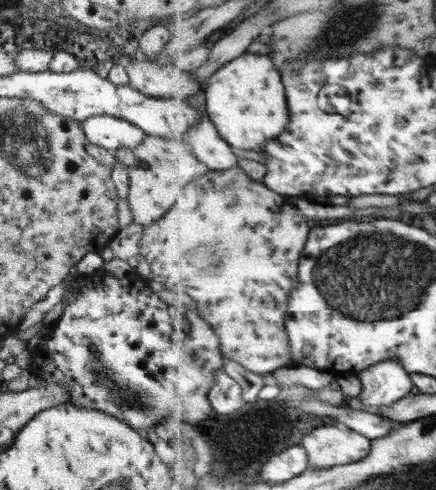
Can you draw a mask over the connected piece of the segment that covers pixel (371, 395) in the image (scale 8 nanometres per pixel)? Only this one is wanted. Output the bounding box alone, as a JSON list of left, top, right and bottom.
[359,359,416,414]

